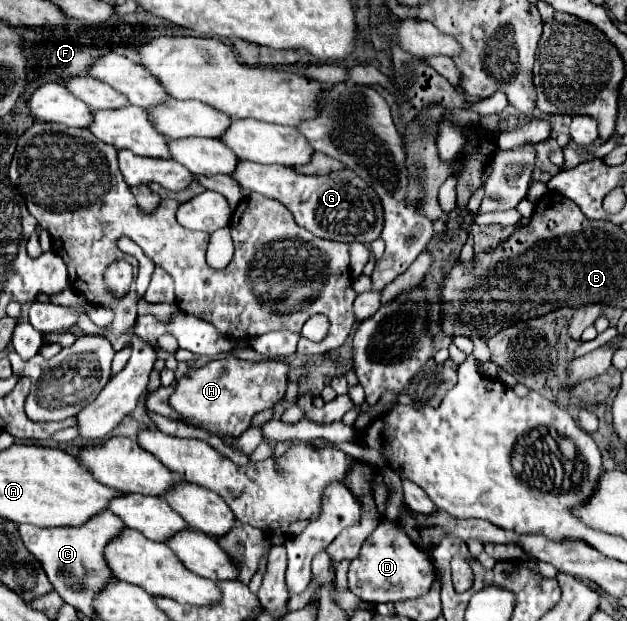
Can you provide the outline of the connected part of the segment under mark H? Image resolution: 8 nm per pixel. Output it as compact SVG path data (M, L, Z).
M226 354L220 360L212 360L206 366L188 372L180 378L174 394L170 396L170 406L180 412L182 420L200 424L214 434L238 436L248 426L256 412L272 408L284 398L288 386L290 362L286 360L242 360L234 354Z

